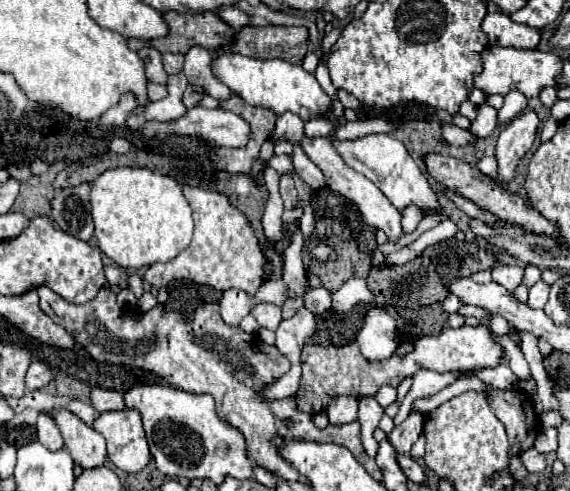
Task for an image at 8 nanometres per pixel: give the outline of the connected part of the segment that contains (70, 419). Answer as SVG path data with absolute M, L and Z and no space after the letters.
M55 409L49 413L59 427L65 447L69 449L73 461L83 469L99 467L105 463L105 439L93 427L83 423L77 415L67 409Z

